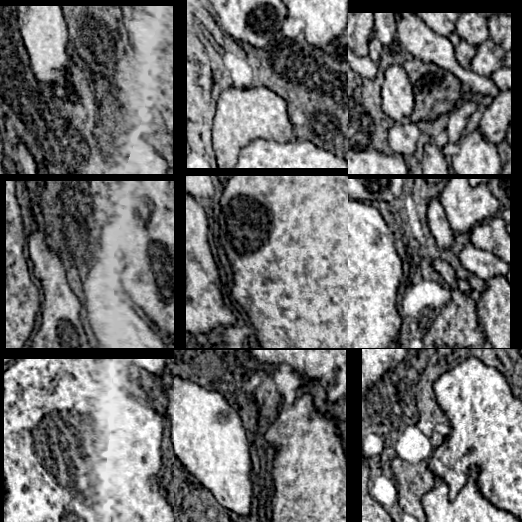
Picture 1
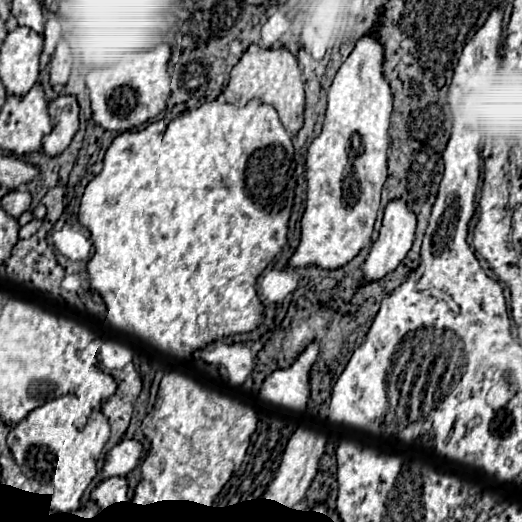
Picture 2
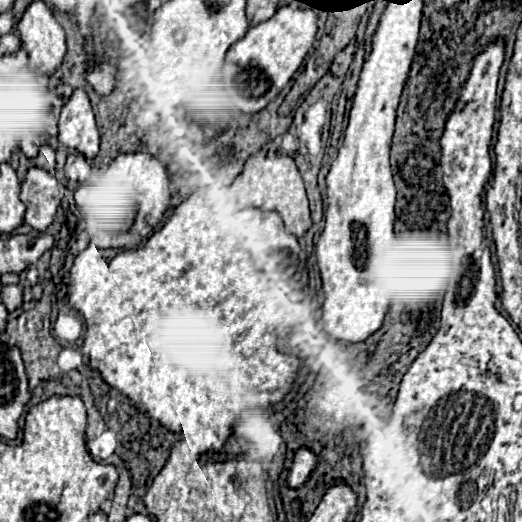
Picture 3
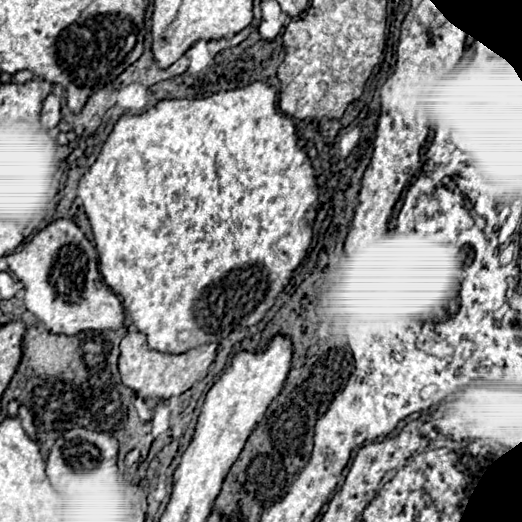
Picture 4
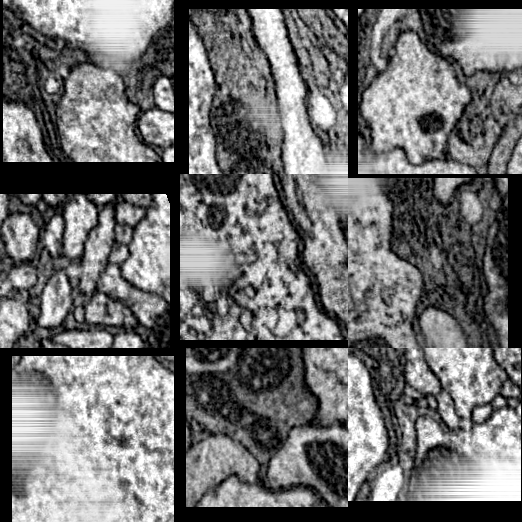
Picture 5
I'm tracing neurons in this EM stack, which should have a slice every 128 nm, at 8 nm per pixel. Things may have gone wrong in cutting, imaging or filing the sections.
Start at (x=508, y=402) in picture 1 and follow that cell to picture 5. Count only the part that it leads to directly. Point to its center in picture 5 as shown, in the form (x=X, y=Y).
(x=414, y=105)

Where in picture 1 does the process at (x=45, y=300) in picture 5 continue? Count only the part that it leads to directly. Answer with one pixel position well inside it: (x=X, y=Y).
(x=437, y=221)

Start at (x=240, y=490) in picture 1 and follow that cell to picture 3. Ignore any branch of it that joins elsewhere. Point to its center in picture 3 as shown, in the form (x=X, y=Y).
(x=304, y=462)

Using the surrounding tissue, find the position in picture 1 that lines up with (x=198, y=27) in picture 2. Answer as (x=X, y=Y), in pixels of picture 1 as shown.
(x=315, y=74)

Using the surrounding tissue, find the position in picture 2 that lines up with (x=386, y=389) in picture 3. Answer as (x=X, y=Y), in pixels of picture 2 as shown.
(x=361, y=308)

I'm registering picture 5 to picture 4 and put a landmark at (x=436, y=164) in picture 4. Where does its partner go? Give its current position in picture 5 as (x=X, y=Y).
(x=298, y=279)

